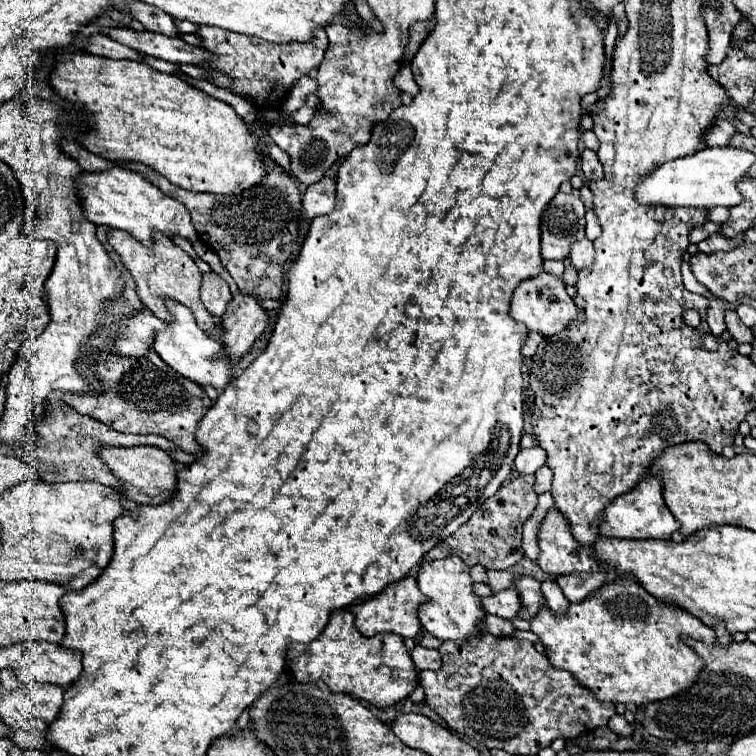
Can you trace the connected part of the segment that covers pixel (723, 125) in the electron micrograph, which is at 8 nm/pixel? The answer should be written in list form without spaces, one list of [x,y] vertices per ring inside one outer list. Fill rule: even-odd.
[[[722,114],[722,118],[716,118],[714,126],[708,130],[708,136],[704,136],[706,146],[726,146],[732,138],[736,128],[730,124],[728,116]]]

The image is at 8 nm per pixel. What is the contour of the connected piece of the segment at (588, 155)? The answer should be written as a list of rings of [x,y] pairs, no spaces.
[[[584,150],[580,154],[580,168],[584,172],[584,176],[588,180],[598,180],[598,178],[604,178],[604,170],[602,170],[602,164],[596,156],[594,150]]]

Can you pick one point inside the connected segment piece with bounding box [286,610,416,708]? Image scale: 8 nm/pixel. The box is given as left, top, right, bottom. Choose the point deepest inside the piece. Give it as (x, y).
(379, 670)

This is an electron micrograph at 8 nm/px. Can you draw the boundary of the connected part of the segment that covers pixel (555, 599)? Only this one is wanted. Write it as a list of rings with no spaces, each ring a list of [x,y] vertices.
[[[546,580],[546,582],[542,582],[542,594],[544,594],[544,598],[546,598],[546,604],[548,604],[554,612],[558,612],[558,614],[566,614],[570,602],[566,600],[566,596],[562,594],[560,586],[558,586],[554,580]]]

